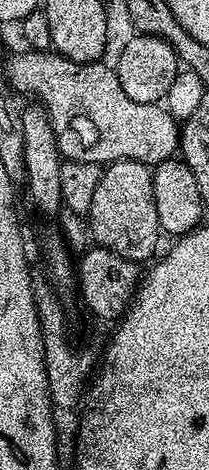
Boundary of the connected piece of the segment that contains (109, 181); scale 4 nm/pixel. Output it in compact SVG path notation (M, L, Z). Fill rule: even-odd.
M132 159L111 161L103 168L88 214L88 233L95 246L139 263L149 262L159 252L160 230L156 219L156 199L152 195L153 178L151 166Z

